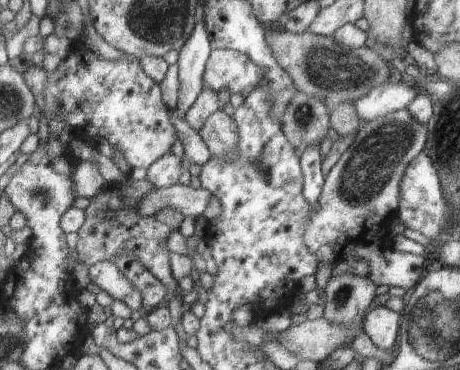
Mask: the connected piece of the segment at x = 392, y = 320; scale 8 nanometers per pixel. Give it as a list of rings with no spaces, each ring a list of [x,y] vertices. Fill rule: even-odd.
[[[386,306],[374,308],[368,314],[365,313],[362,328],[375,346],[390,351],[395,342],[398,342],[400,313]]]

